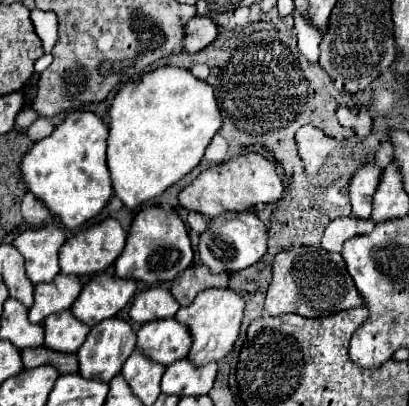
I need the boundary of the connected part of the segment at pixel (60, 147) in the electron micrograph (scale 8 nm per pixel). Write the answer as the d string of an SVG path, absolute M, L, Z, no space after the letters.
M70 112L50 136L32 146L20 162L22 180L28 192L46 204L68 230L94 218L112 196L110 172L106 166L108 126L92 112Z

